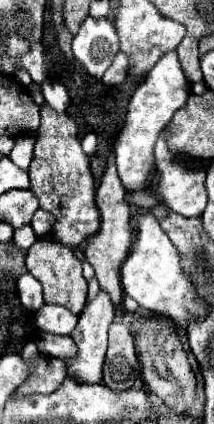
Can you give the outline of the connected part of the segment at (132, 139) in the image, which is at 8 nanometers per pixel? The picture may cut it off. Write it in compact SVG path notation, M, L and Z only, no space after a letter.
M177 52L165 54L153 66L153 70L147 74L147 78L139 84L139 88L135 90L135 94L129 102L125 126L123 126L121 134L115 139L113 146L114 153L117 154L119 178L129 192L145 186L145 180L153 168L153 146L157 142L157 136L171 122L173 114L181 106L185 106L189 96L191 96L191 84L181 70L181 64L177 60Z

